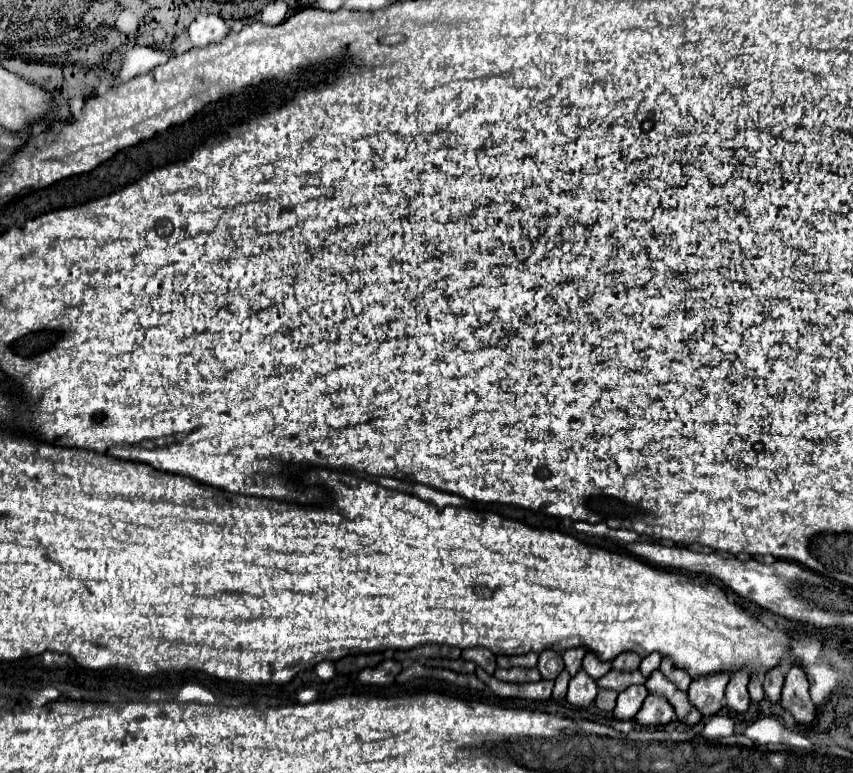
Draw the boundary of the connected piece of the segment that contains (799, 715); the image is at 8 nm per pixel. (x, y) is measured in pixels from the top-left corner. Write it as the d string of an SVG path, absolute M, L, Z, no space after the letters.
M797 664L789 668L785 674L785 686L783 686L783 696L781 696L781 706L791 712L797 724L811 724L817 716L815 704L809 700L809 682Z

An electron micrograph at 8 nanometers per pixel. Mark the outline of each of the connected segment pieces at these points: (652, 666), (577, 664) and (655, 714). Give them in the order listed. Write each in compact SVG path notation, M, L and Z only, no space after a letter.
M651 654L651 656L647 656L647 658L643 658L641 660L641 666L639 666L639 672L643 672L643 676L647 678L647 676L651 676L651 672L653 670L657 670L659 668L659 664L661 664L661 654Z
M571 648L571 650L565 650L563 652L563 662L565 662L565 670L575 676L581 668L581 662L583 662L583 656L585 656L585 648Z
M649 694L647 700L643 702L641 710L637 712L635 720L639 724L667 724L673 716L675 716L675 712L665 698Z

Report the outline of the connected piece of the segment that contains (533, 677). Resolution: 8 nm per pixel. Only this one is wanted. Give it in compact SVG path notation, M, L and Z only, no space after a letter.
M497 668L495 678L503 682L537 682L541 674L537 668Z

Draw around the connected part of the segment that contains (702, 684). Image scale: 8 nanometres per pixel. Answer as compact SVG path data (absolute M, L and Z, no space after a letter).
M727 672L721 674L711 674L707 678L693 680L689 686L689 700L703 716L713 716L723 708L723 696L725 696L725 686L729 682Z

